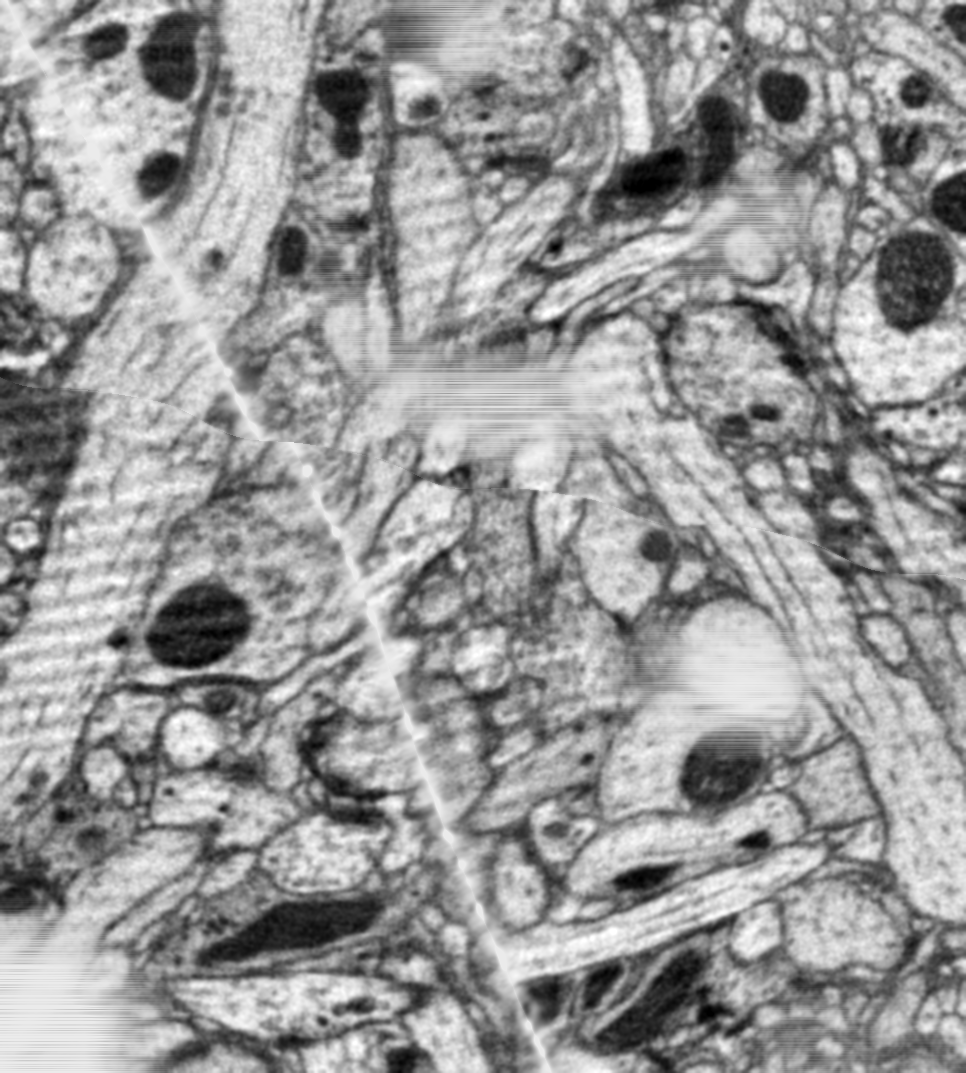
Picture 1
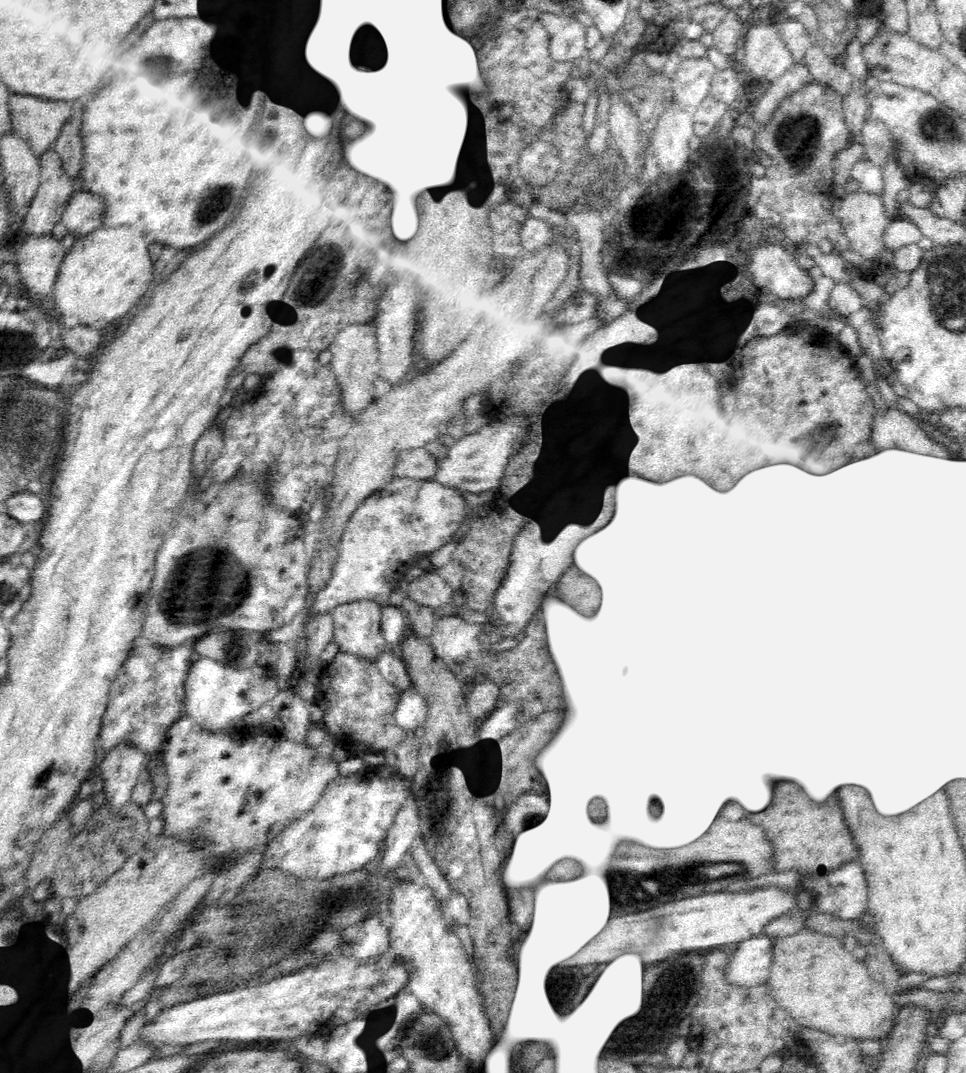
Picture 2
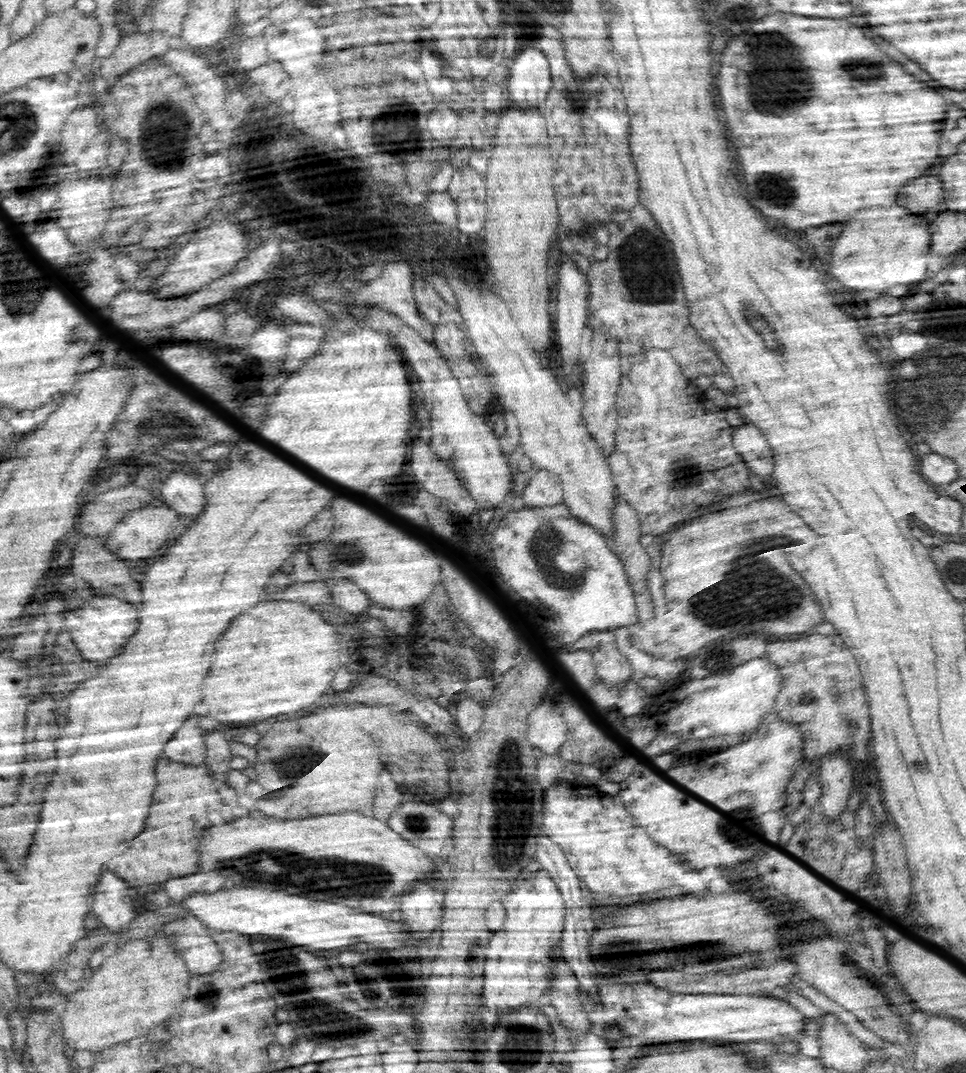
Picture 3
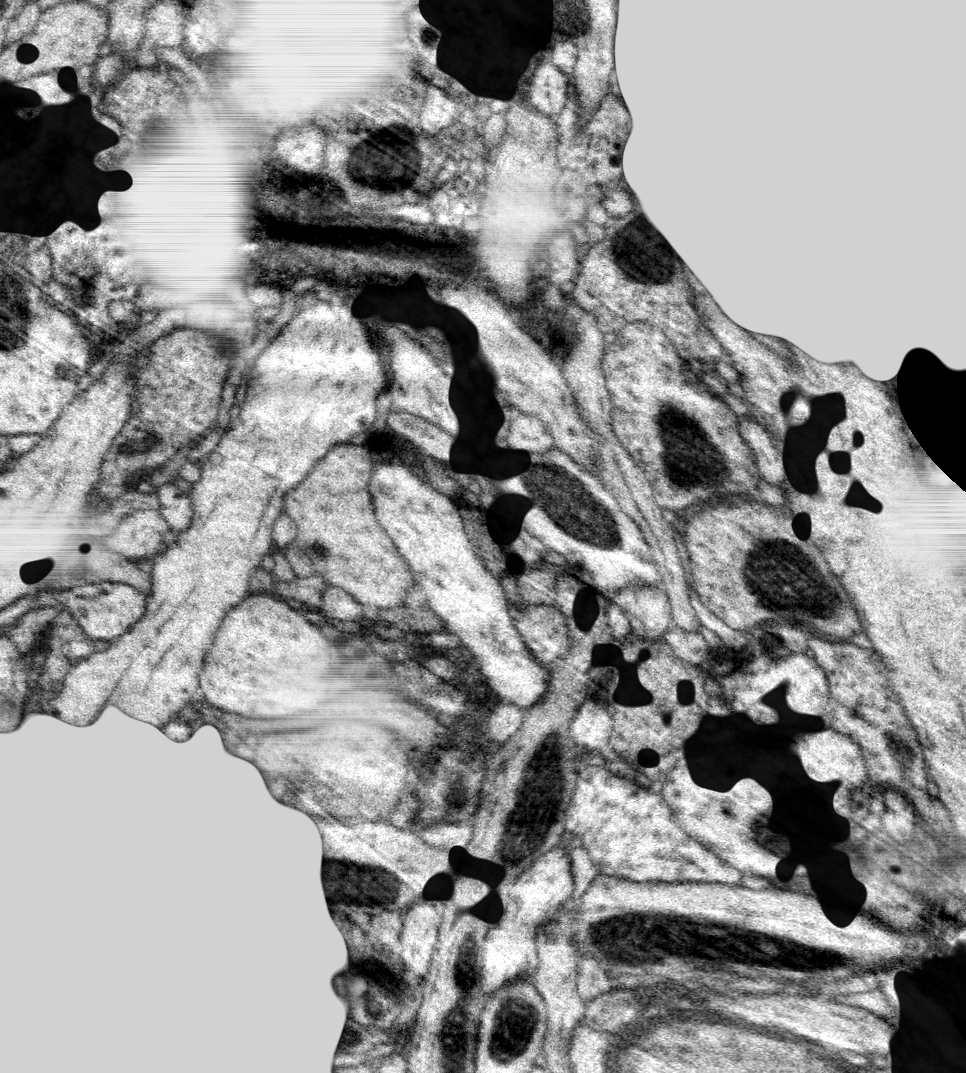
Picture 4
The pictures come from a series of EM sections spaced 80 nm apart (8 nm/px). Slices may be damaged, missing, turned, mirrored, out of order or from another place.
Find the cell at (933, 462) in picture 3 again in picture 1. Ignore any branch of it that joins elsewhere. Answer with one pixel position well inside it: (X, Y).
(21, 537)

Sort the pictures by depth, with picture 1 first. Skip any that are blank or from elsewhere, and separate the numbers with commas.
1, 2, 3, 4

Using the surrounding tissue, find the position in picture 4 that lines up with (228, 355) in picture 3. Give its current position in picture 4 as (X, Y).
(216, 338)

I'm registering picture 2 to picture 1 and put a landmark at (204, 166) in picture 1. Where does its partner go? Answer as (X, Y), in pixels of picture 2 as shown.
(257, 194)

